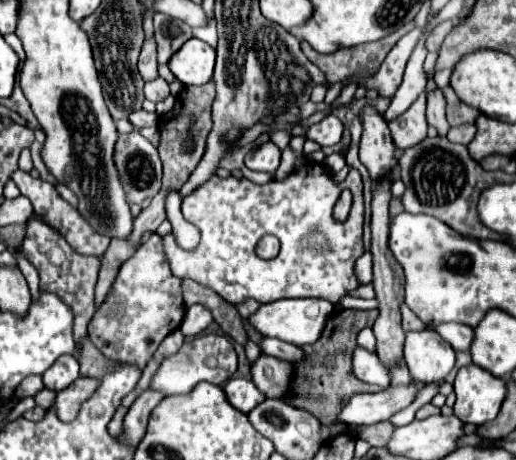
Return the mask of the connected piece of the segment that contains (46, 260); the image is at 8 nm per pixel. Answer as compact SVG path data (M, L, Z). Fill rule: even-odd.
M31 221L27 227L27 235L21 247L21 253L37 267L39 277L41 277L41 289L43 291L53 291L57 293L75 313L75 325L73 333L77 343L87 335L87 323L91 321L95 313L93 305L93 293L95 293L95 283L97 283L97 273L101 269L101 259L99 257L89 257L89 255L79 255L69 243L65 243L63 235L55 231L51 225L43 221Z

